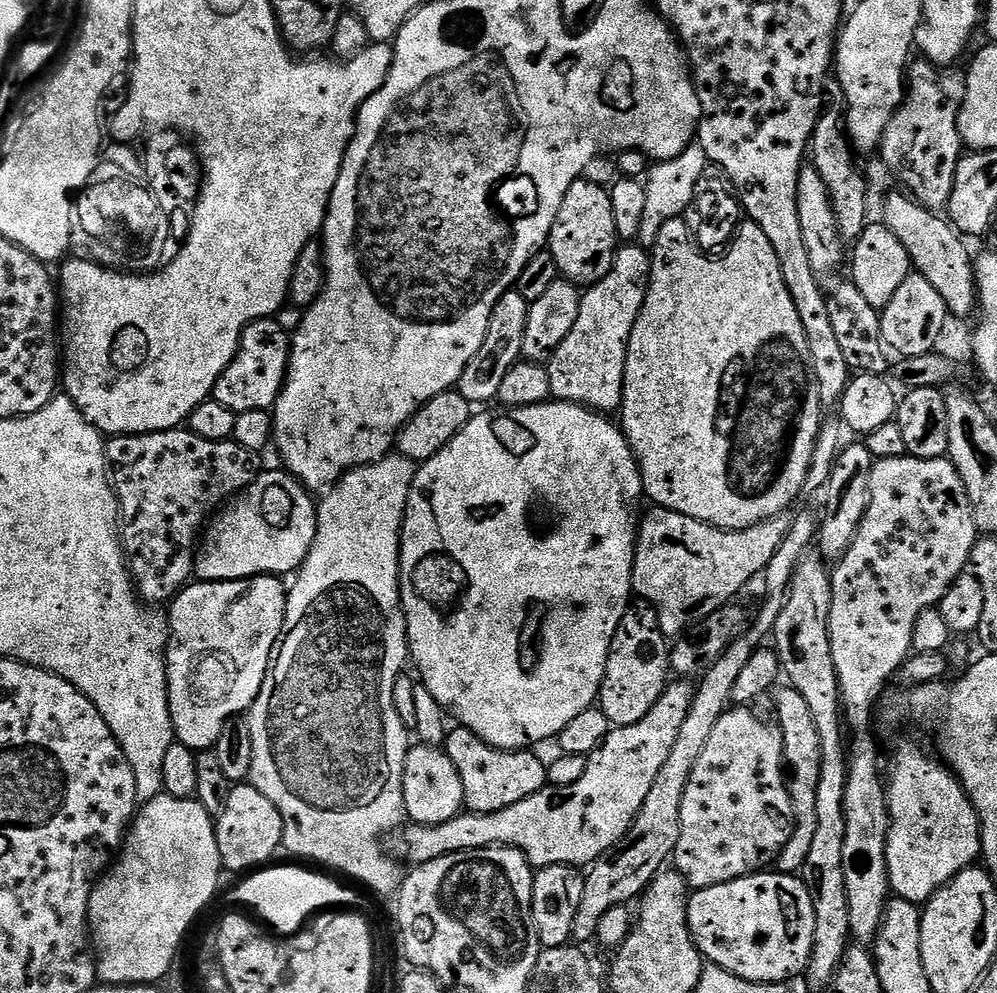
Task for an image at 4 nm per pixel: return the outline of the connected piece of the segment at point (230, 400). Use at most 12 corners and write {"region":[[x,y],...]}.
{"region":[[244,327],[211,399],[271,410],[288,372],[289,329]]}

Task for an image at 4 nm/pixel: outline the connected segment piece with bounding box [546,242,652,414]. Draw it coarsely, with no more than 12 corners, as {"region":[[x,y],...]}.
{"region":[[621,247],[546,361],[557,401],[612,414],[649,253]]}

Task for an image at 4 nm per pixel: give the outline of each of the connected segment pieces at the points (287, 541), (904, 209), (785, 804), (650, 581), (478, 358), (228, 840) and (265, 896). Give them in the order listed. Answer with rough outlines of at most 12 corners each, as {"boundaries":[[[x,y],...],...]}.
{"boundaries":[[[261,471],[207,521],[197,581],[287,577],[317,501]],[[911,195],[882,222],[953,317],[978,308],[965,237]],[[718,718],[686,782],[689,889],[767,869],[792,836],[779,727]],[[643,513],[632,591],[668,638],[735,601],[792,516]],[[502,294],[486,342],[458,391],[473,406],[496,400],[522,360],[529,300]],[[251,782],[215,817],[221,862],[248,874],[284,843],[278,806]],[[304,868],[253,871],[236,892],[265,925],[283,912],[347,905],[338,881]]]}

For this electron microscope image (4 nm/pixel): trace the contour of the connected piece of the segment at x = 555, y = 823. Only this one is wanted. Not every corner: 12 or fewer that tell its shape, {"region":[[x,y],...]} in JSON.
{"region":[[673,679],[642,722],[609,731],[574,786],[494,814],[409,823],[415,866],[518,850],[580,870],[615,848],[695,697]]}

